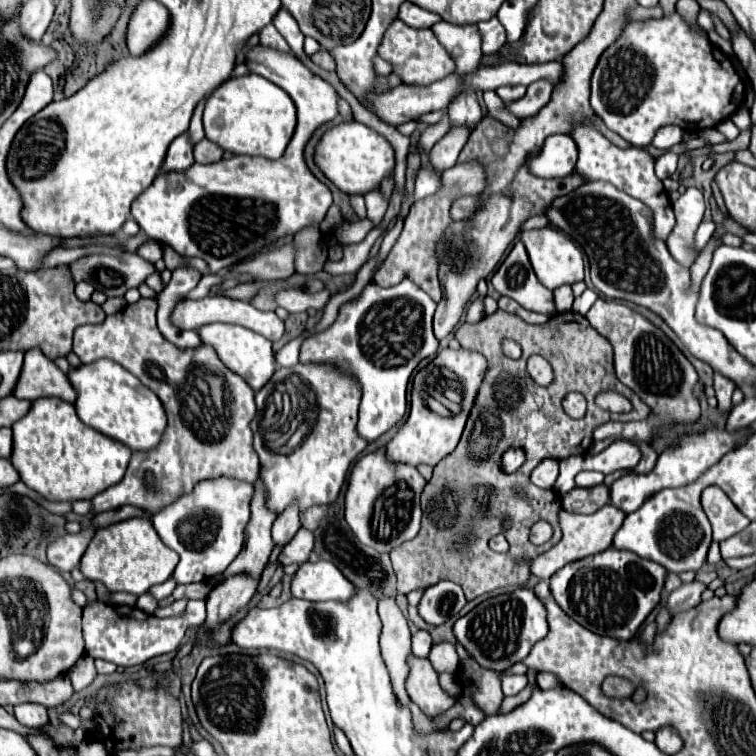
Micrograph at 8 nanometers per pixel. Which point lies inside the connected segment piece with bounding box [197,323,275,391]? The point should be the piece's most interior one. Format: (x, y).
(249, 355)

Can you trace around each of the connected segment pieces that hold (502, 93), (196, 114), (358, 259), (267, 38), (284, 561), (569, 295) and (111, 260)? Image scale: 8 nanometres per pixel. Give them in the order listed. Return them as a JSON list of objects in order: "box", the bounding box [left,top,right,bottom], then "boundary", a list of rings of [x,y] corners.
[{"box":[497,86,527,103],"boundary":[[[515,86],[515,87],[499,87],[497,89],[497,95],[503,99],[503,103],[511,103],[523,97],[526,93],[527,88],[524,86]]]},{"box":[188,98,207,145],"boundary":[[[207,98],[202,100],[196,106],[191,118],[188,131],[189,131],[189,136],[193,145],[198,143],[201,139],[205,137],[205,132],[203,128],[203,123],[202,123],[202,115],[203,115],[203,110],[205,107],[206,100]]]},{"box":[325,227,385,275],"boundary":[[[374,227],[373,231],[369,231],[369,235],[355,245],[341,245],[343,247],[343,259],[337,263],[327,263],[325,271],[331,275],[343,275],[343,273],[357,273],[361,269],[361,265],[367,261],[369,249],[383,235],[385,229],[383,227]]]},{"box":[259,23,289,53],"boundary":[[[271,23],[265,25],[259,35],[261,35],[261,45],[289,53],[289,45],[287,45],[287,41],[281,37],[281,33],[275,29],[275,25],[271,25]]]},{"box":[279,529,313,565],"boundary":[[[299,529],[295,537],[283,547],[279,555],[281,565],[291,565],[291,563],[305,563],[309,559],[309,553],[313,549],[313,533],[307,529]]]},{"box":[555,285,573,313],"boundary":[[[561,285],[555,289],[555,309],[557,313],[569,311],[573,305],[573,291],[569,285]]]},{"box":[69,253,155,297],"boundary":[[[123,253],[123,257],[111,257],[111,255],[89,255],[89,257],[81,257],[75,263],[69,265],[75,283],[79,283],[81,279],[89,281],[97,291],[105,293],[107,297],[123,297],[127,289],[131,287],[139,287],[149,275],[155,273],[153,263],[141,259],[137,253]]]}]

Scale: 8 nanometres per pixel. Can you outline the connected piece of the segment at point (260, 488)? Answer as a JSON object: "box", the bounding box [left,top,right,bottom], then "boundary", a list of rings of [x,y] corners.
{"box":[223,477,277,579],"boundary":[[[261,477],[255,479],[253,489],[255,491],[251,499],[251,519],[249,519],[249,525],[245,527],[245,545],[243,545],[243,551],[237,555],[237,559],[225,569],[223,573],[225,577],[245,571],[255,579],[259,579],[269,559],[269,553],[273,549],[271,525],[277,515],[267,507],[267,489]]]}

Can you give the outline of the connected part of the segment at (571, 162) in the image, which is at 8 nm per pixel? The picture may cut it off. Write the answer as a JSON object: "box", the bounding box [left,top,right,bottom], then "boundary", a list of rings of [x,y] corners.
{"box":[529,135,577,179],"boundary":[[[551,135],[537,157],[533,157],[529,169],[533,175],[543,179],[565,177],[575,169],[577,143],[569,135]]]}

